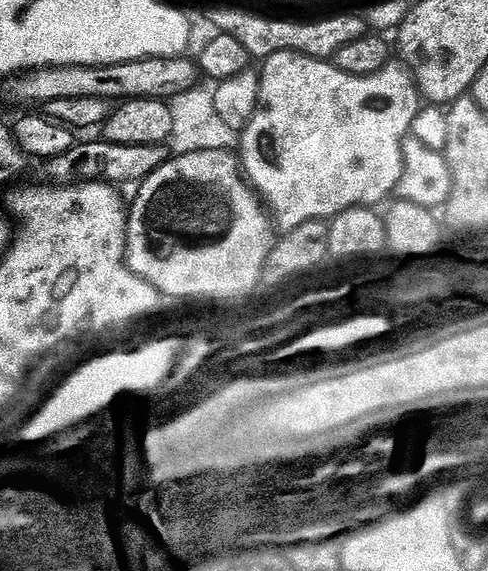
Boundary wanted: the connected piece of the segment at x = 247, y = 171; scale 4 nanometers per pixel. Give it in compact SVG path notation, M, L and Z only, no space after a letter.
M275 52L267 57L263 64L264 68L259 69L260 105L239 137L238 158L244 163L244 174L248 183L259 193L265 205L276 204L276 208L280 208L280 220L284 220L284 224L300 224L300 220L309 218L324 222L324 219L327 221L329 218L335 218L340 212L351 208L376 206L379 200L384 200L392 191L397 191L404 173L403 142L410 136L412 124L422 109L422 89L415 75L403 63L400 65L389 62L384 69L372 76L351 76L337 68L335 63L315 60L314 57L304 56L300 52Z

